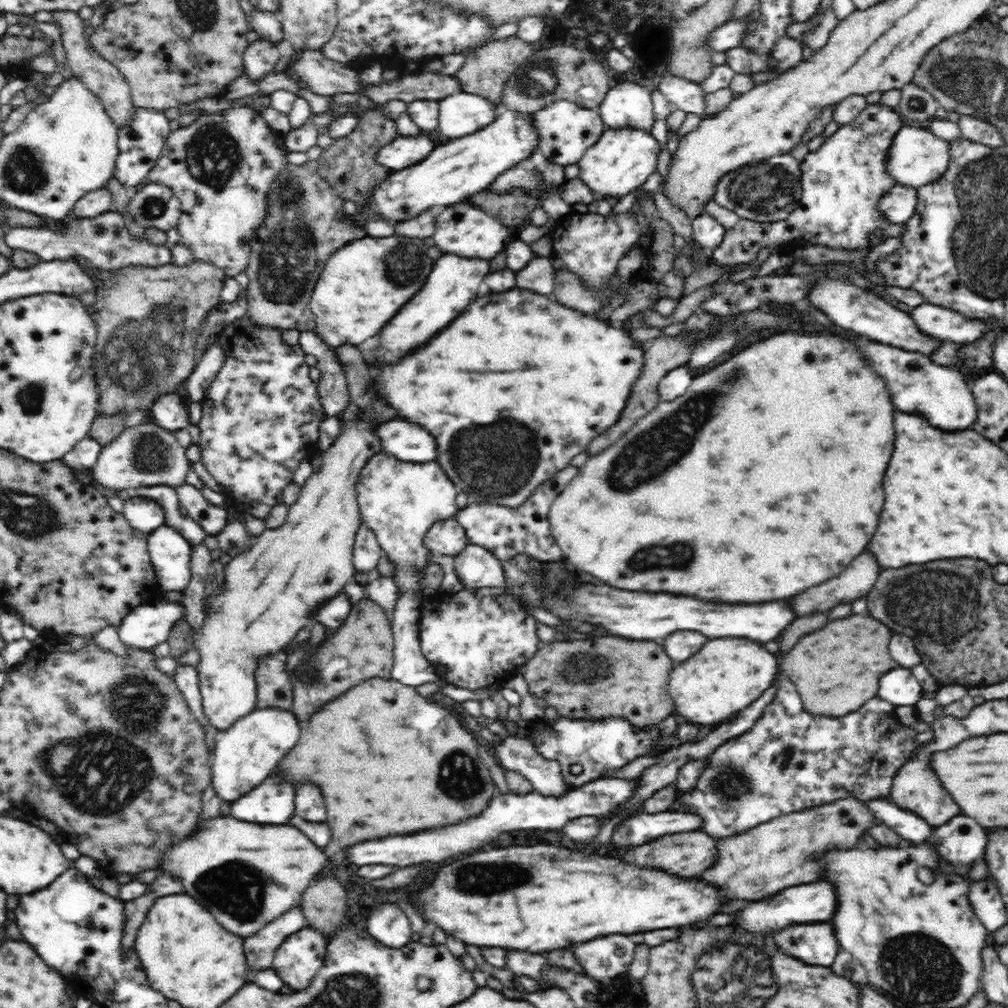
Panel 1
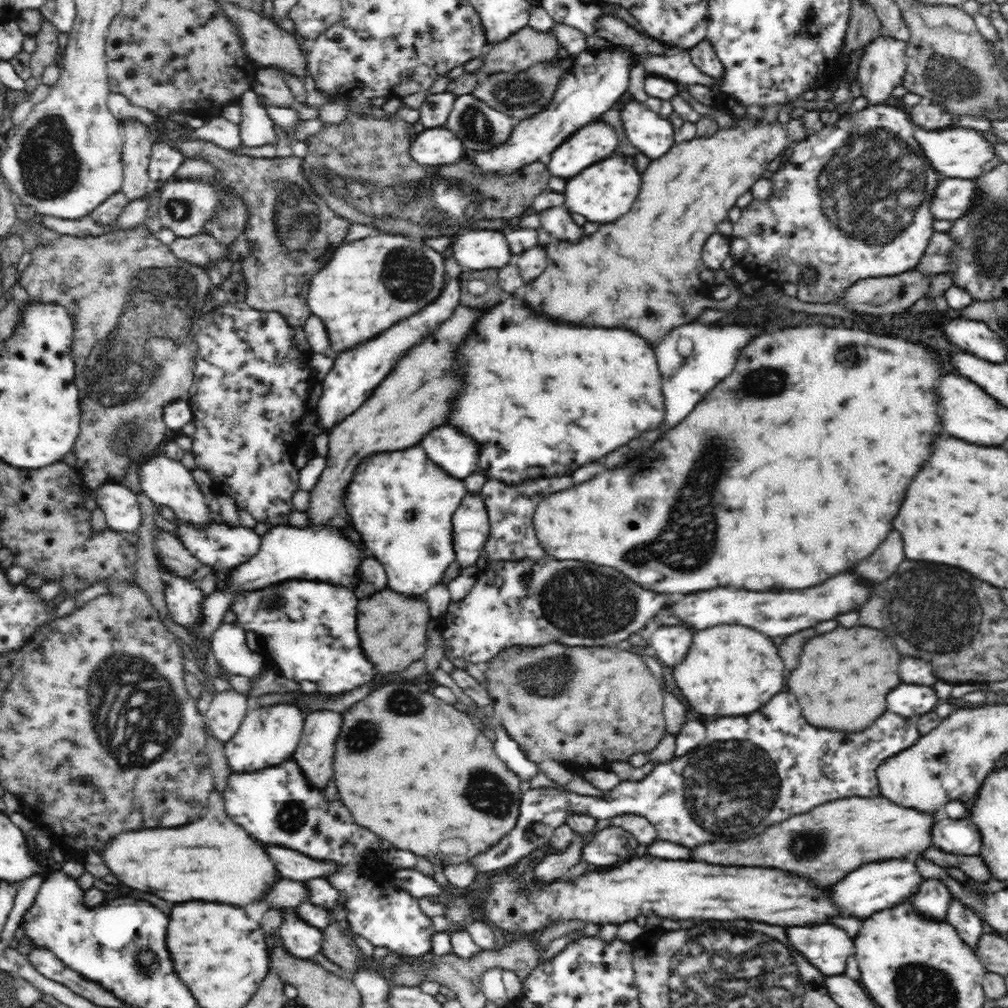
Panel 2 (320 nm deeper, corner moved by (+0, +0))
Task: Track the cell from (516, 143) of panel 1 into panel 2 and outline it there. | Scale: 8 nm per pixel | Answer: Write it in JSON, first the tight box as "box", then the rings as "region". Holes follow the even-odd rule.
{"box":[474,42,634,176],"region":[[[608,42],[604,48],[586,48],[574,56],[572,66],[558,82],[552,100],[544,110],[518,121],[512,135],[504,144],[478,152],[474,156],[474,168],[487,175],[507,176],[523,166],[537,162],[540,156],[551,154],[581,127],[600,122],[601,116],[620,106],[628,90],[630,70],[634,67],[633,52],[623,44]]]}

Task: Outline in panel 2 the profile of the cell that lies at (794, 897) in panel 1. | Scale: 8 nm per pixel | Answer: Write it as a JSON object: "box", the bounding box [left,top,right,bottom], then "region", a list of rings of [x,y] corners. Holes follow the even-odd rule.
{"box":[830,860,924,918],"region":[[[886,860],[886,862],[866,864],[860,870],[854,870],[842,882],[834,884],[830,888],[830,894],[836,902],[836,906],[840,906],[840,910],[844,914],[868,918],[868,914],[874,914],[878,910],[886,910],[888,906],[896,906],[896,902],[903,903],[905,900],[912,899],[924,880],[914,866],[914,862]]]}

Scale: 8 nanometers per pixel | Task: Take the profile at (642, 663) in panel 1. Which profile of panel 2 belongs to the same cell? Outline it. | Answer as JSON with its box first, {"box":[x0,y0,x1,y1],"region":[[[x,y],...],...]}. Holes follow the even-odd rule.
{"box":[480,642,667,773],"region":[[[554,642],[534,647],[512,646],[500,652],[494,660],[488,661],[485,665],[480,665],[480,668],[484,671],[486,678],[483,684],[488,691],[488,697],[490,697],[490,704],[486,707],[486,713],[489,716],[496,715],[498,717],[498,723],[504,727],[508,736],[520,746],[520,750],[524,752],[526,757],[536,764],[554,761],[579,773],[582,770],[608,768],[614,761],[626,762],[634,754],[648,754],[658,747],[667,732],[665,716],[663,715],[663,690],[660,688],[660,682],[652,676],[644,658],[636,655],[636,653],[621,650],[617,645],[587,647],[566,646]]]}

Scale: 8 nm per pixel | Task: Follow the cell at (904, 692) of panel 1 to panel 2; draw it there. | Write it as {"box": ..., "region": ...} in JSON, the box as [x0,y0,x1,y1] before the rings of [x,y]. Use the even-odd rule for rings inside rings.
{"box":[886,684,940,718],"region":[[[900,684],[886,696],[886,700],[888,700],[888,710],[904,718],[926,714],[940,704],[938,696],[934,694],[934,688],[918,684]]]}

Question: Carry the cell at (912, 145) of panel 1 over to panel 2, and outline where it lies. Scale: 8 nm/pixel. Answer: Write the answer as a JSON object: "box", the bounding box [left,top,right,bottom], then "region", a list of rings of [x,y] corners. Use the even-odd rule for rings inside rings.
{"box":[914,127,1002,179],"region":[[[950,127],[940,131],[922,130],[915,128],[914,137],[920,144],[921,151],[932,171],[946,174],[948,178],[975,179],[985,172],[992,171],[994,167],[1002,163],[1002,159],[996,155],[996,149],[978,130],[964,127]]]}

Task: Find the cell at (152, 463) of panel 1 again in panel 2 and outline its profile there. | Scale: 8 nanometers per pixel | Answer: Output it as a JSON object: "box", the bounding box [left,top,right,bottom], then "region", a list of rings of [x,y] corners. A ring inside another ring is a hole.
{"box":[140,456,212,527],"region":[[[158,456],[158,458],[148,458],[140,469],[140,482],[142,482],[143,492],[153,502],[153,505],[164,505],[172,509],[175,514],[175,521],[191,523],[196,527],[204,527],[206,523],[212,523],[209,507],[209,496],[204,494],[194,481],[191,470],[182,465],[180,461],[170,457]]]}

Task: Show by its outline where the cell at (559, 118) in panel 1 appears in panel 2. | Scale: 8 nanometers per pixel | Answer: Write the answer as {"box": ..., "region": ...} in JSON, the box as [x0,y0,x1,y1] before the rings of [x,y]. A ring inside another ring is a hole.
{"box":[547,121,619,181],"region":[[[603,121],[589,123],[552,152],[547,169],[551,176],[562,177],[566,181],[580,174],[581,170],[615,154],[619,144],[619,136],[613,127]]]}

